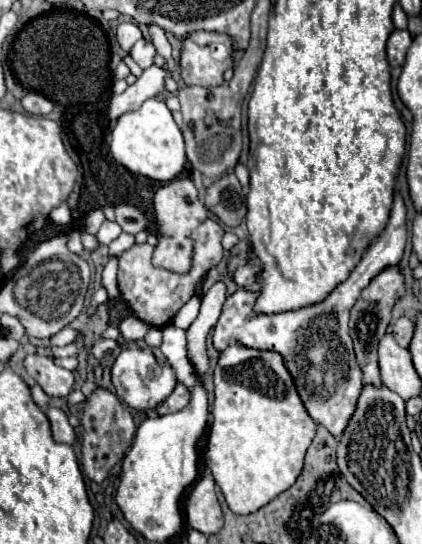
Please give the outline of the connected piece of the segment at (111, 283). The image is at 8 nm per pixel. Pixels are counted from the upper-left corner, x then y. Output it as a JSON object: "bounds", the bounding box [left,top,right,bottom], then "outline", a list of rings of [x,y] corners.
{"bounds":[101,257,119,299],"outline":[[[111,257],[109,263],[105,265],[103,269],[103,277],[101,277],[101,285],[107,289],[109,297],[115,299],[119,295],[119,289],[117,289],[117,257]]]}

